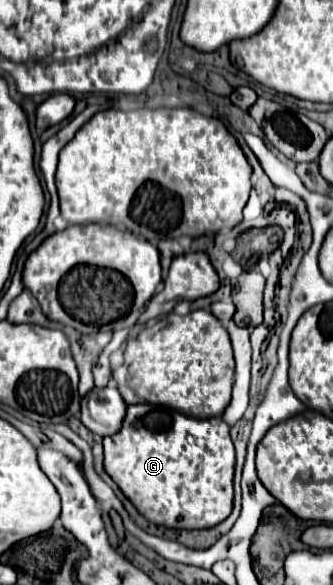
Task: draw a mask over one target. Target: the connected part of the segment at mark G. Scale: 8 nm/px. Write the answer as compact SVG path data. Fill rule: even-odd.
M130 405L118 433L104 437L104 469L152 523L172 529L208 529L222 523L232 511L234 445L230 427L220 417L194 419L180 411L158 405Z

